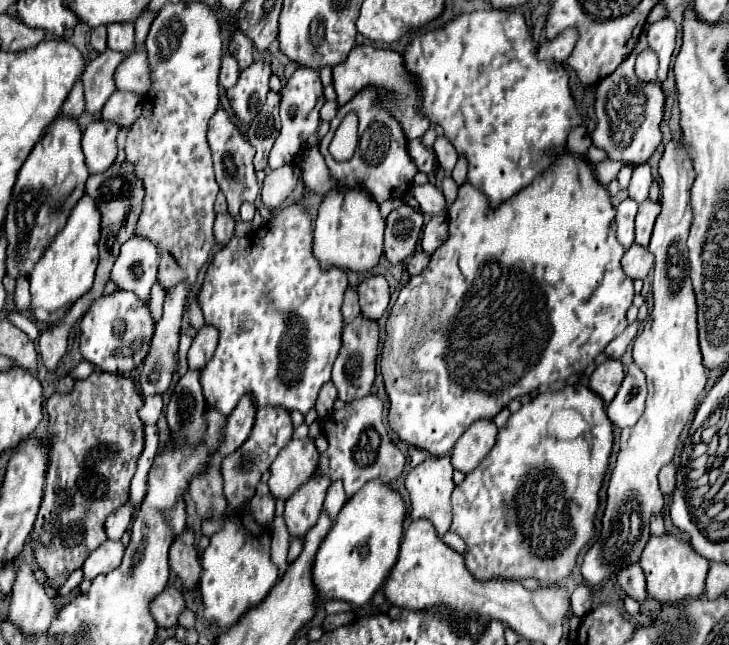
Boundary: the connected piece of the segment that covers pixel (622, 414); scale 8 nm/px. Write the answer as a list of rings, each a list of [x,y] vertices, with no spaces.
[[[630,364],[614,402],[606,408],[610,422],[620,430],[632,426],[644,410],[644,400],[646,400],[644,374],[636,368],[636,364]]]

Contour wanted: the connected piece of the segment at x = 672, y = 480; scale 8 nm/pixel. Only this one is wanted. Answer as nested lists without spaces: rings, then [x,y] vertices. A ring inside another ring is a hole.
[[[674,464],[664,466],[664,468],[660,470],[660,474],[658,474],[658,480],[660,480],[660,490],[662,490],[662,494],[664,494],[664,496],[672,494],[674,484],[676,484],[676,466],[674,466]]]

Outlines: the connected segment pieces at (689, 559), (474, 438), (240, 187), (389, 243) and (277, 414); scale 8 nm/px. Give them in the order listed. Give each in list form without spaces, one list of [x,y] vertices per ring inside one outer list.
[[[662,534],[662,536],[650,536],[640,556],[640,566],[648,582],[648,596],[652,596],[658,602],[676,604],[682,598],[698,598],[704,594],[704,580],[710,562],[700,554],[696,554],[686,540],[672,534]]]
[[[492,420],[474,422],[468,428],[468,432],[464,432],[464,436],[460,436],[460,440],[454,446],[452,466],[456,470],[462,470],[464,474],[468,474],[492,450],[492,446],[496,442],[496,434],[498,434],[498,428]]]
[[[220,106],[216,110],[216,114],[210,118],[210,128],[208,128],[208,144],[212,150],[212,160],[214,160],[214,172],[216,172],[216,182],[220,186],[220,190],[226,196],[228,202],[228,214],[230,216],[238,216],[240,204],[242,202],[254,202],[260,186],[254,174],[254,166],[252,166],[252,158],[254,158],[254,148],[252,144],[240,134],[240,130],[236,128],[236,124],[230,120],[230,116],[226,114],[226,110]]]
[[[406,204],[390,212],[390,216],[386,218],[384,254],[392,264],[404,262],[414,252],[422,232],[422,224],[424,224],[422,214]]]
[[[262,406],[256,414],[256,422],[254,428],[248,436],[248,440],[234,452],[230,454],[224,462],[222,462],[222,476],[224,476],[224,496],[228,500],[228,506],[236,508],[242,502],[250,500],[256,494],[256,484],[260,482],[262,472],[266,472],[270,468],[270,464],[274,462],[276,454],[292,440],[292,420],[290,414],[272,406]]]

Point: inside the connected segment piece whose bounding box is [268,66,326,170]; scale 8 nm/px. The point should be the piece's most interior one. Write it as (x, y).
(302, 98)

